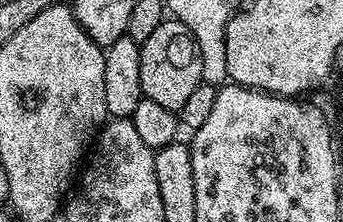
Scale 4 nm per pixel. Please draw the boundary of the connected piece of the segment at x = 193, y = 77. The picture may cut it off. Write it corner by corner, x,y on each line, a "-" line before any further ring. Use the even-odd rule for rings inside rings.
164,18
161,26
141,42
141,90
146,99
165,106
165,110
178,114
181,106
192,96
193,90
203,83
203,63
195,35
181,21

